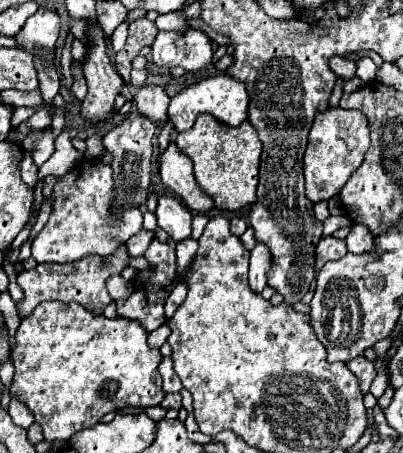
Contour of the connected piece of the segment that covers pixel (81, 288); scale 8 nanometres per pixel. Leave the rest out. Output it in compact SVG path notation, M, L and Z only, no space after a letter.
M121 248L117 256L99 258L99 256L87 256L85 260L77 260L73 264L37 264L37 268L29 272L19 272L17 280L25 294L25 300L17 304L19 314L27 316L31 310L35 310L45 300L61 300L61 302L77 302L83 308L87 308L93 314L103 314L105 306L111 302L111 296L105 288L105 282L111 274L121 274L121 270L127 266L129 254L127 248Z

